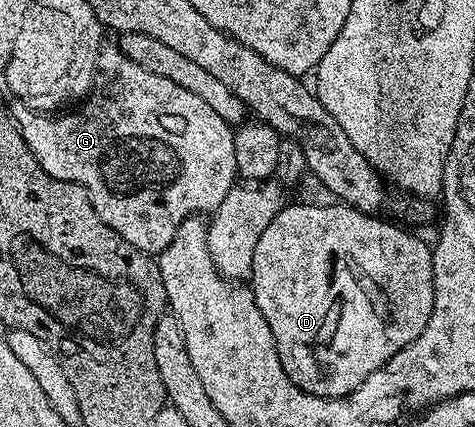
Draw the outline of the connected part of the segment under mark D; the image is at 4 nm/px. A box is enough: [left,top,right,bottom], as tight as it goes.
[251,202,435,398]

